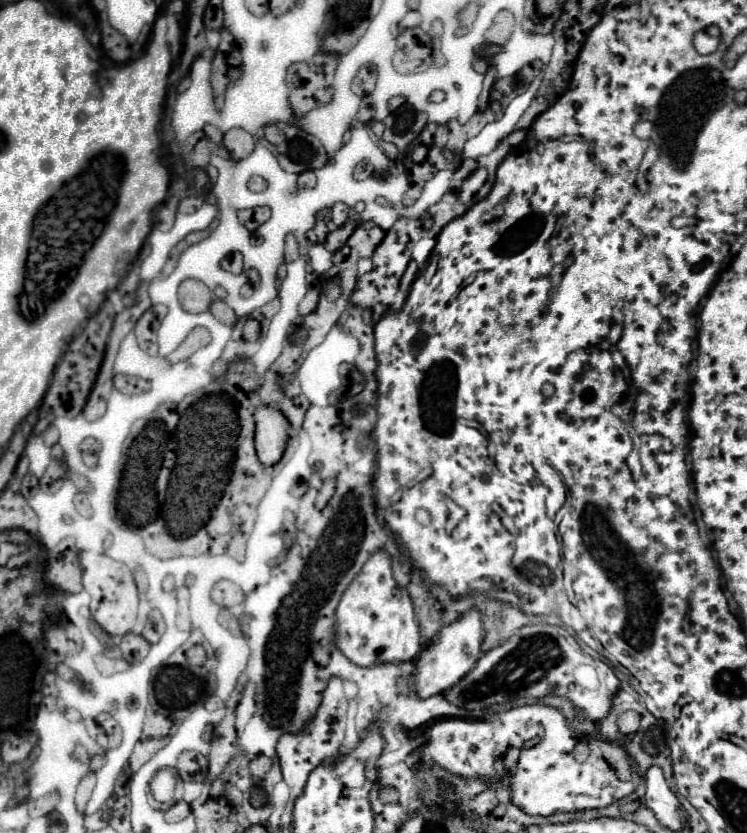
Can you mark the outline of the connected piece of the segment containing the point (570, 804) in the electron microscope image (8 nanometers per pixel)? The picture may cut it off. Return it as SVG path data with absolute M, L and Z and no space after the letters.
M546 705L512 707L496 713L484 721L468 719L444 719L434 723L428 733L428 741L416 749L414 769L428 771L434 765L446 769L458 777L480 777L484 781L494 779L488 763L496 763L500 755L512 745L520 747L520 759L516 773L502 777L502 783L510 785L510 797L516 807L528 815L554 815L574 813L586 809L608 807L622 799L622 783L618 783L614 769L604 761L600 749L596 755L588 755L586 761L576 761L574 747L578 737L566 725L564 715Z

